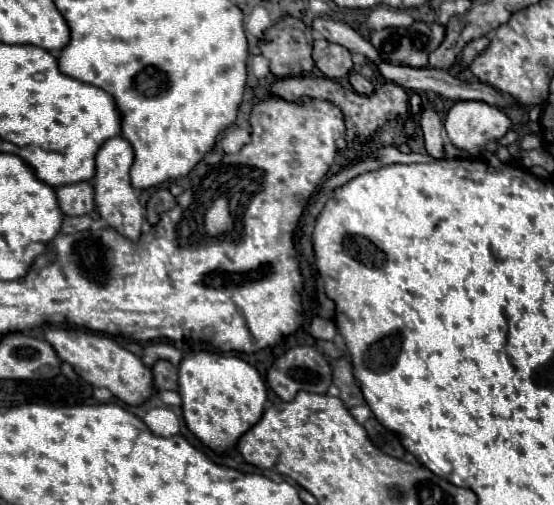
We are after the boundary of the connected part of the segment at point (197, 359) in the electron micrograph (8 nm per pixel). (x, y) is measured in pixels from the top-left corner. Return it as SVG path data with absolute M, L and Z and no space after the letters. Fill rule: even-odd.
M191 351L187 357L179 363L179 395L183 401L183 417L191 433L195 433L207 447L211 447L217 453L223 453L227 449L233 449L239 441L239 437L251 429L259 417L263 415L263 407L267 401L267 387L255 367L251 367L247 361L235 357L235 355L223 355L219 351Z

